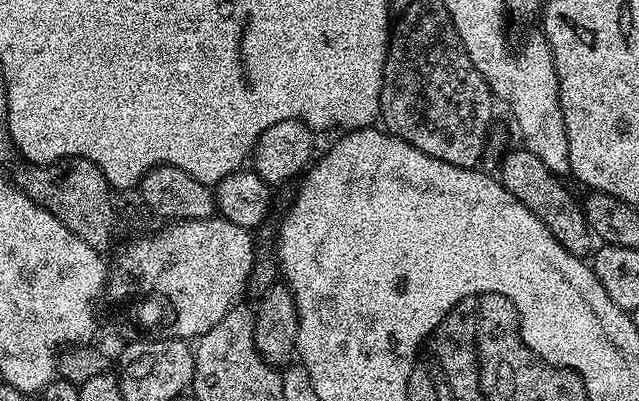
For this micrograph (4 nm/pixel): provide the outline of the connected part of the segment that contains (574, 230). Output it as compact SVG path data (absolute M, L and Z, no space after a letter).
M510 149L501 156L500 165L502 165L502 175L500 174L502 186L542 222L548 233L556 237L559 245L568 249L568 253L579 257L589 256L595 250L596 236L590 230L586 215L582 211L582 203L574 200L573 193L562 184L563 180L554 175L548 169L548 165L544 165L544 161L536 157L536 153L525 149L519 151Z

